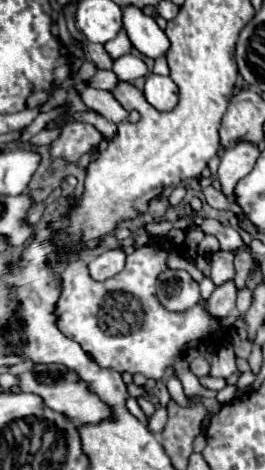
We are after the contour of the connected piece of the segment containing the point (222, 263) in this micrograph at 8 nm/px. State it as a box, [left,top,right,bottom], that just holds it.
[210,251,234,285]

